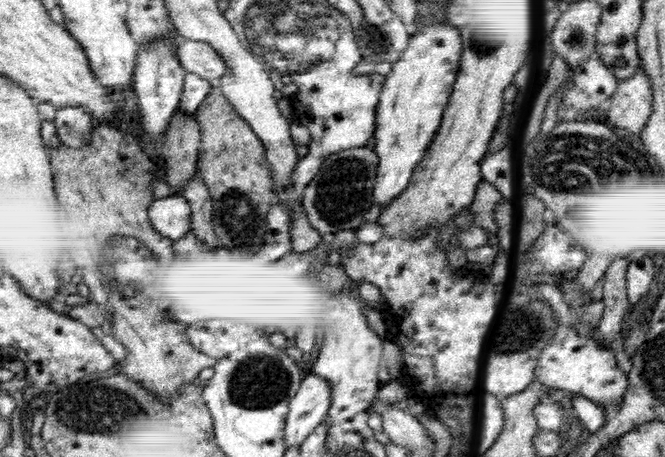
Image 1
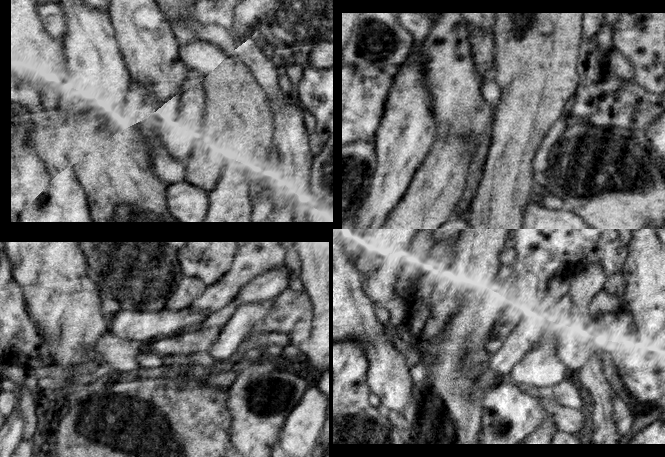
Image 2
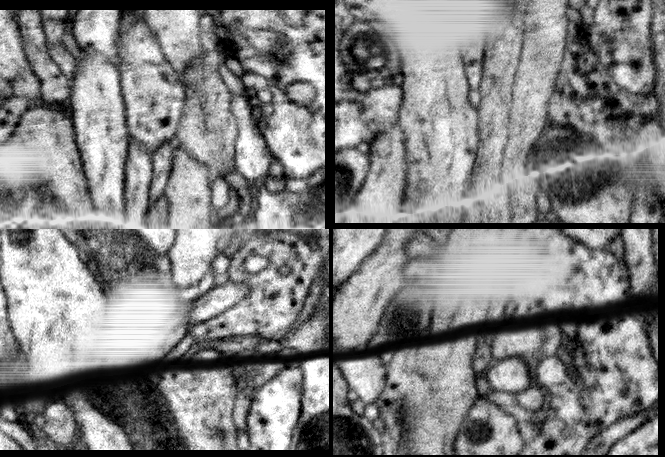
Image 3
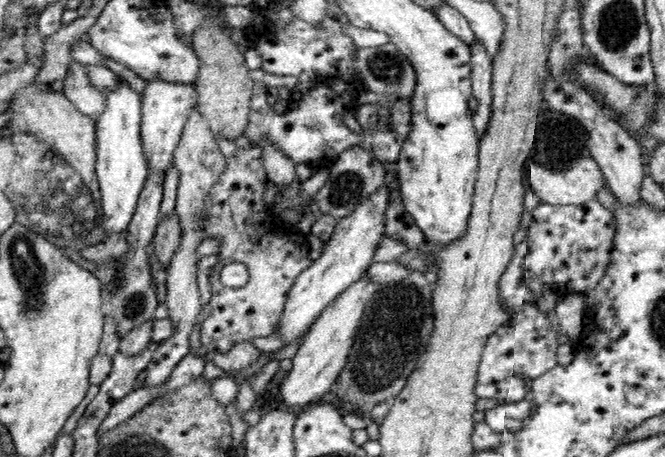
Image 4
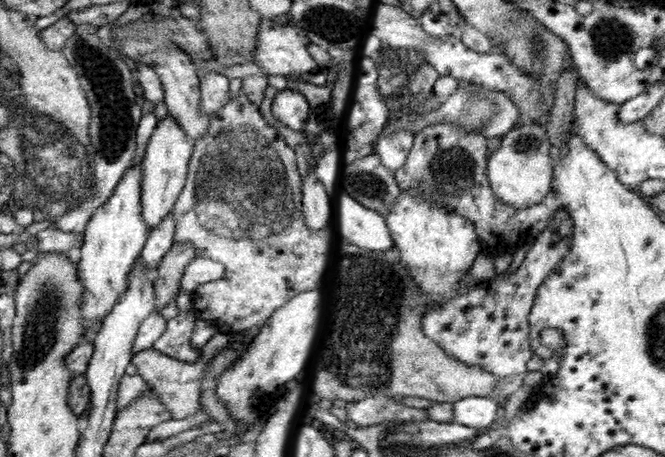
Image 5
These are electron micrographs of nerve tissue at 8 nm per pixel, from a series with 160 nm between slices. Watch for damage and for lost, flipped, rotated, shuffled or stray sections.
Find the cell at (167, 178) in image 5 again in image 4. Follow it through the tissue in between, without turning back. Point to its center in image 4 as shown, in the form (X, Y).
(167, 106)

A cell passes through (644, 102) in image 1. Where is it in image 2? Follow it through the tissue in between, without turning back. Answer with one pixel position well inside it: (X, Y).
(663, 131)

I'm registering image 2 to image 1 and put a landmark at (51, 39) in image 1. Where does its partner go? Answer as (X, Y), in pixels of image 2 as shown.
(36, 38)

